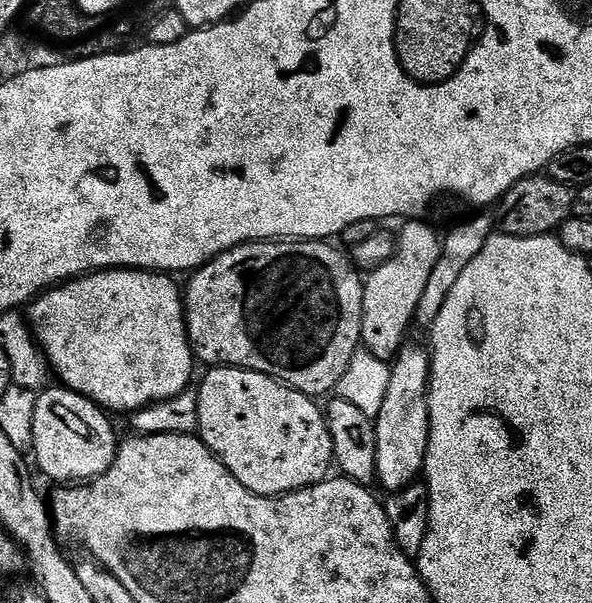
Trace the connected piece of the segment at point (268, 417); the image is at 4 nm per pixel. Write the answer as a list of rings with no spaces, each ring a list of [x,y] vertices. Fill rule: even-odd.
[[[214,367],[202,381],[202,386],[197,386],[198,395],[198,431],[197,436],[201,437],[207,447],[213,451],[216,457],[228,467],[228,471],[248,491],[252,491],[258,497],[280,497],[287,493],[296,493],[299,489],[306,489],[310,485],[318,485],[321,481],[331,476],[334,465],[334,440],[330,429],[326,426],[325,412],[320,408],[319,402],[313,397],[305,397],[300,391],[296,391],[290,385],[278,381],[275,377],[269,377],[263,373],[257,373],[251,369],[231,369],[229,367]]]

